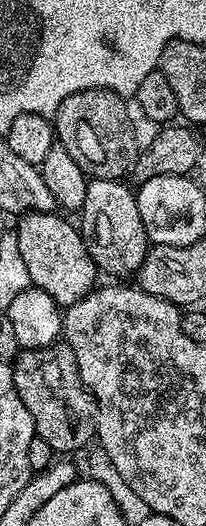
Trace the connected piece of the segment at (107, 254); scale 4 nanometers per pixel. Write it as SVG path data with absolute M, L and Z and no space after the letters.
M89 179L86 202L82 202L78 213L78 227L86 250L101 273L109 272L112 278L135 277L139 273L150 241L142 226L142 214L138 214L136 193L131 187L128 189L120 180Z

